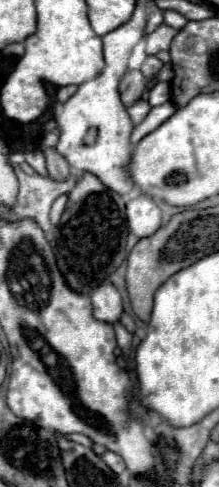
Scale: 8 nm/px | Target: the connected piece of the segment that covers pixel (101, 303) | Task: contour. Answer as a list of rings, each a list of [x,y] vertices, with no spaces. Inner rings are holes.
[[[101,284],[99,288],[95,288],[91,294],[91,302],[93,302],[93,314],[99,322],[109,324],[119,322],[123,314],[123,302],[119,292],[111,284]]]

